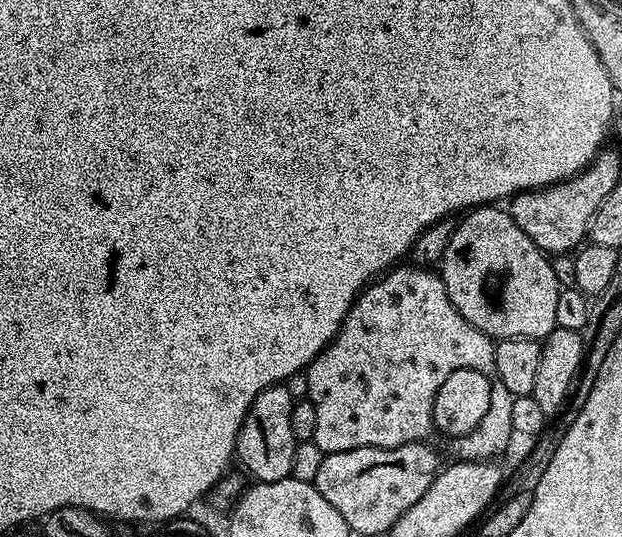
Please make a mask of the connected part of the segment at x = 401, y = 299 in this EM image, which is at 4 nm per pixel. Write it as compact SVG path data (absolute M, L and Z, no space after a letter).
M402 264L397 268L381 275L377 280L371 281L370 285L354 299L352 308L344 316L340 328L330 339L330 343L324 350L321 350L314 361L310 363L305 371L308 376L309 402L316 408L316 432L312 441L322 450L323 455L344 452L352 448L384 448L391 450L397 446L403 446L409 442L421 442L429 439L431 430L435 429L434 424L434 397L440 392L440 384L452 376L460 368L472 368L481 374L493 375L494 373L494 342L486 335L481 334L448 300L448 292L444 288L441 277L433 269L423 268L413 264Z

